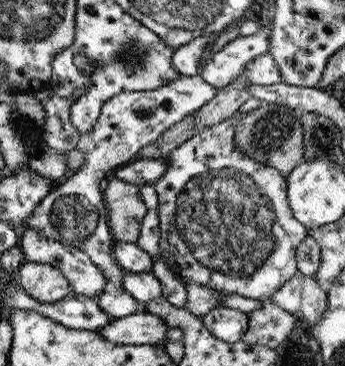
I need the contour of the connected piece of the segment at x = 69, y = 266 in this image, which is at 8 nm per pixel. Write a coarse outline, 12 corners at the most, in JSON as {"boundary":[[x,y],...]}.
{"boundary":[[26,226],[25,261],[57,268],[77,294],[95,297],[107,277],[78,248]]}

